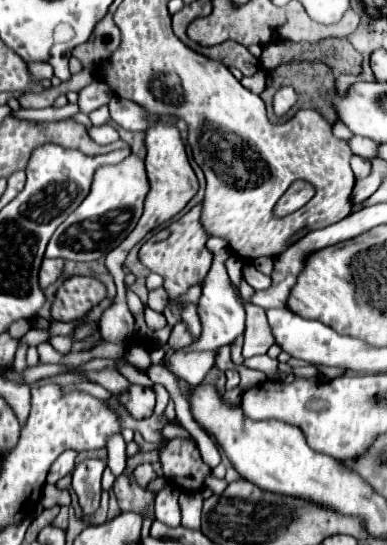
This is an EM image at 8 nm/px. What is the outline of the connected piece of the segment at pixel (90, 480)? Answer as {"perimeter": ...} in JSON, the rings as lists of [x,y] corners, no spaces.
{"perimeter":[[[85,459],[73,471],[73,489],[79,497],[83,513],[91,513],[91,501],[101,499],[101,475],[105,471],[103,459]]]}

